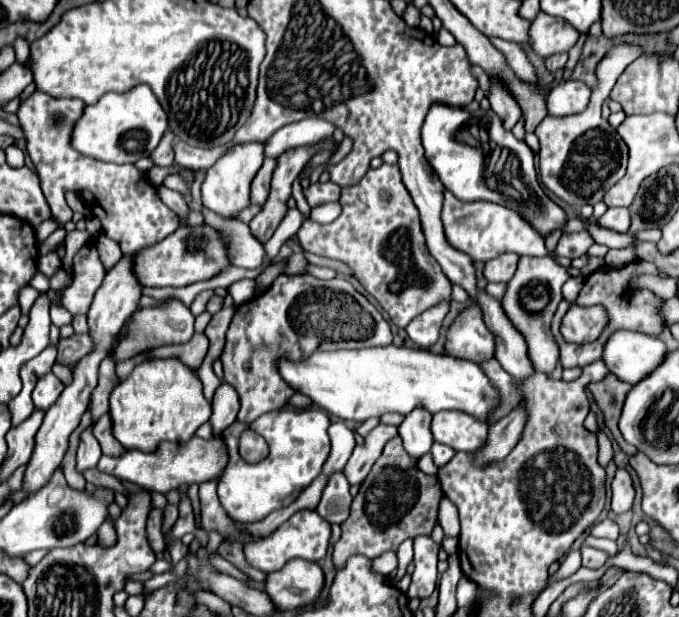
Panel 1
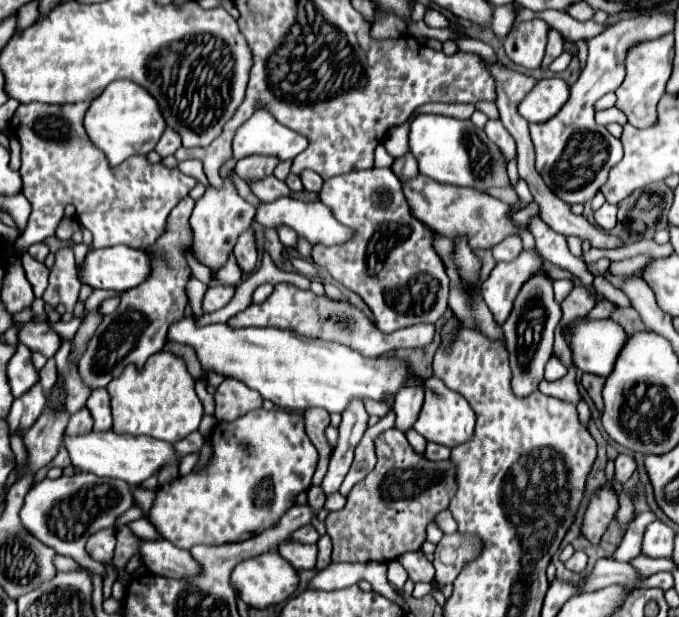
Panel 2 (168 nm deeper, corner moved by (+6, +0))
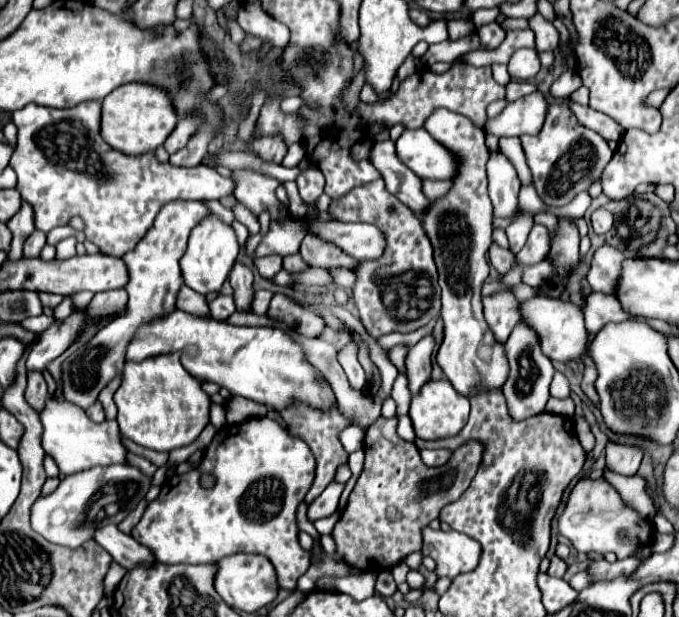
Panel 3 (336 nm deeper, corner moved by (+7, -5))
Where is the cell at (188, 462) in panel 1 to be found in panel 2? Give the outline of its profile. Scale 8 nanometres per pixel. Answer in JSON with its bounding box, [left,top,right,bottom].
[63,429,179,485]

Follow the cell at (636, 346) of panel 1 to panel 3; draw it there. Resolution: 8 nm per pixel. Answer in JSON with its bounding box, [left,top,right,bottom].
[522,296,590,364]

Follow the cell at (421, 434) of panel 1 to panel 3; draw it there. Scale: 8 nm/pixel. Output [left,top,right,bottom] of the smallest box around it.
[406,334,434,396]

